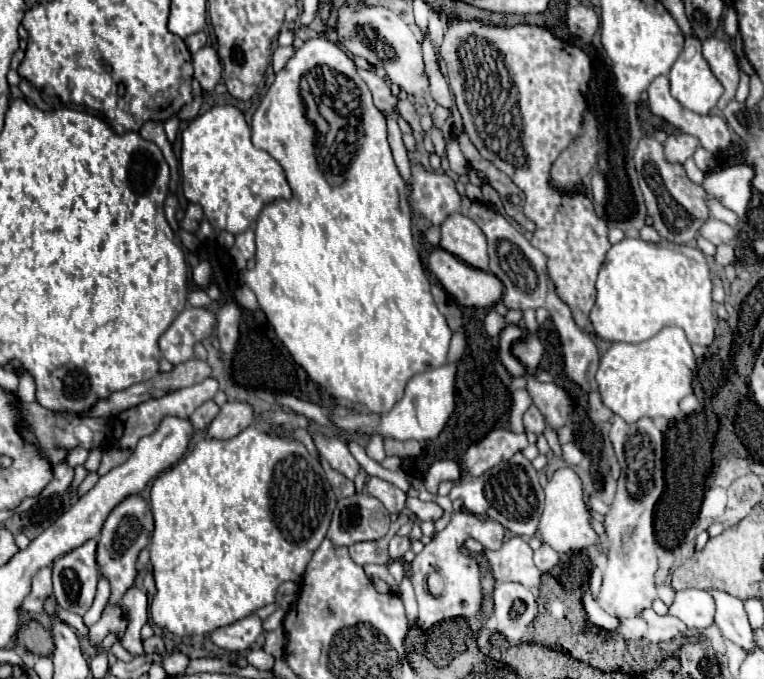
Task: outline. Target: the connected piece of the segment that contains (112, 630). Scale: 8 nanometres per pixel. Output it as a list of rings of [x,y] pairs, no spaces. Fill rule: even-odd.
[[[106,604],[100,620],[96,624],[90,626],[90,642],[96,646],[100,644],[108,634],[116,634],[118,638],[124,636],[128,626],[128,616],[126,616],[126,608],[118,606],[118,604]]]

